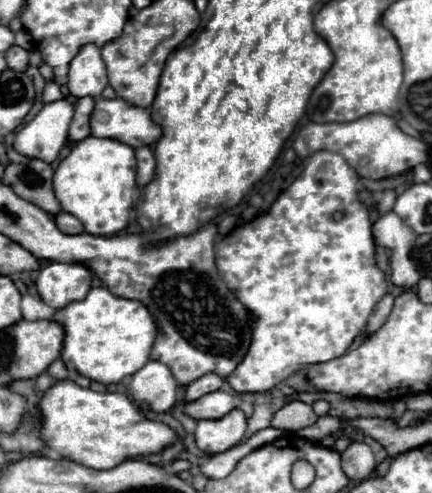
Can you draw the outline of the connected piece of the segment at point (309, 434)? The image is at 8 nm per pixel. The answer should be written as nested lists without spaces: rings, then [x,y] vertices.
[[[326,415],[326,417],[320,417],[316,425],[300,429],[298,435],[304,437],[304,439],[308,439],[308,441],[312,441],[312,443],[318,443],[318,441],[324,439],[326,435],[334,435],[334,433],[340,431],[340,429],[342,429],[342,421],[336,419],[336,417]]]

